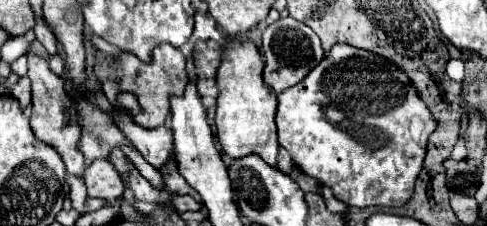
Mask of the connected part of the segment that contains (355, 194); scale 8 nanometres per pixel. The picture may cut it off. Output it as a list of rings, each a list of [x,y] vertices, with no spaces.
[[[335,44],[299,84],[281,92],[277,98],[279,144],[289,150],[293,162],[307,176],[329,186],[337,200],[355,208],[395,208],[409,202],[415,190],[415,180],[423,168],[427,138],[437,122],[419,98],[413,82],[391,60],[349,44]]]

